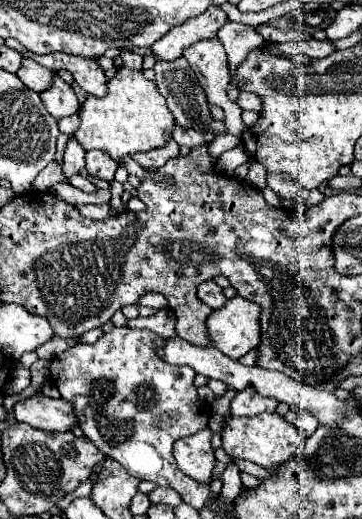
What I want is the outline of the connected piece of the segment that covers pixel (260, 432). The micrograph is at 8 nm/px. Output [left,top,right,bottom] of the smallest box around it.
[221,413,303,469]

